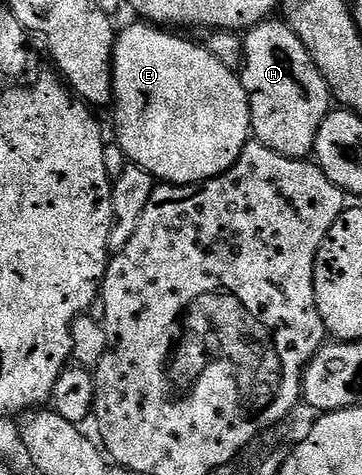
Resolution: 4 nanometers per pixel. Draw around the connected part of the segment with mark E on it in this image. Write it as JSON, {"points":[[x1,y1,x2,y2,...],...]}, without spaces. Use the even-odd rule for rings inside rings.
{"points":[[136,21,125,32,116,36,113,44,113,101,111,112,117,118,117,135,115,142,121,146,126,160,131,163,138,163,143,169,147,169,154,177,154,180,166,183,201,183,204,179,214,179,216,175,221,175,243,153,243,149,251,141,251,109,249,108,249,98,245,92,244,85,240,78,231,69,219,65,215,57,200,42,192,43,189,39,180,39,180,34,169,29,162,29,157,25,150,25,145,21]]}

